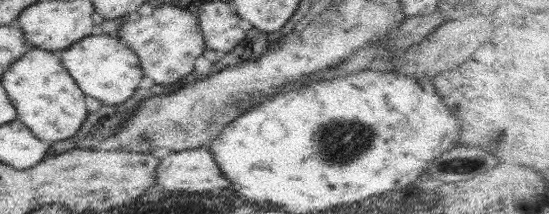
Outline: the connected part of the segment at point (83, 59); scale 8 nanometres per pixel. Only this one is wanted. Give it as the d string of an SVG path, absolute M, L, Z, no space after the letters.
M106 33L92 34L73 43L68 49L60 51L60 60L82 92L86 96L100 100L104 105L122 105L133 95L140 81L144 79L140 56L118 36Z

